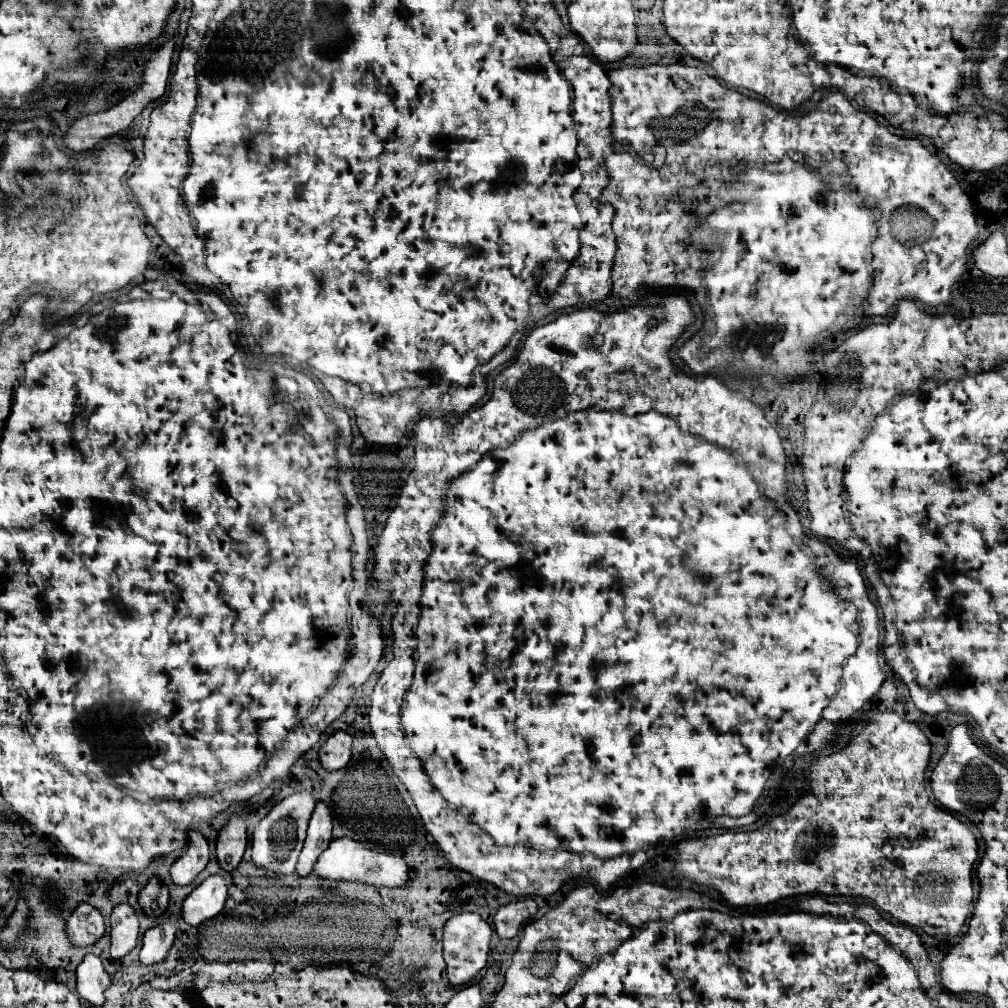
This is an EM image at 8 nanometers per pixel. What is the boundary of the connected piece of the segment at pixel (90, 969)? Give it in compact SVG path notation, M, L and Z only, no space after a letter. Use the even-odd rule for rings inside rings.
M87 954L77 966L77 992L91 1004L103 1004L105 988L111 984L111 976L105 972L103 962L95 954Z

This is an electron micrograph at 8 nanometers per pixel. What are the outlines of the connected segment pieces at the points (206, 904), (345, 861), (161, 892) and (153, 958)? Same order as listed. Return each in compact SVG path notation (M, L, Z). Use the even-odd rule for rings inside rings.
M213 874L183 900L183 920L191 926L199 926L201 922L217 916L223 910L225 900L227 882L223 876Z
M337 838L331 840L329 848L319 856L313 872L321 878L331 878L331 880L363 880L375 886L403 886L407 880L407 864L403 856L397 850L383 850L383 848L373 848L365 842L351 840L351 838Z
M151 878L149 884L139 892L139 906L141 906L149 916L157 916L157 914L165 912L167 902L169 902L167 888L159 882L159 878ZM153 900L157 900L157 908L153 908Z
M169 914L157 926L153 926L151 930L145 932L143 948L141 948L141 954L139 954L139 960L143 964L161 962L167 956L167 950L173 946L173 940L175 940L177 922L179 922L179 916Z

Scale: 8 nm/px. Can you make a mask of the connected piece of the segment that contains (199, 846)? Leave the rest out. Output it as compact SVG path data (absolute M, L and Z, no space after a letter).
M189 830L189 844L187 852L177 858L171 866L171 878L175 884L185 886L189 884L209 862L209 844L205 836L197 830Z

